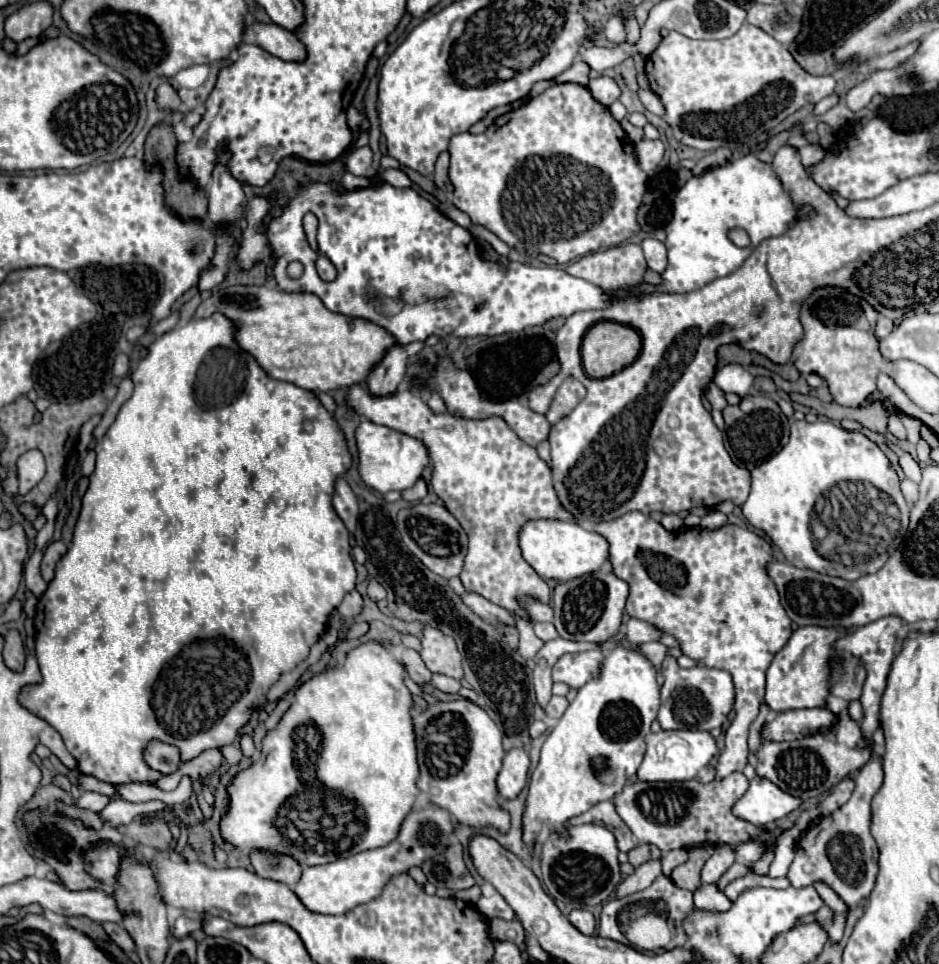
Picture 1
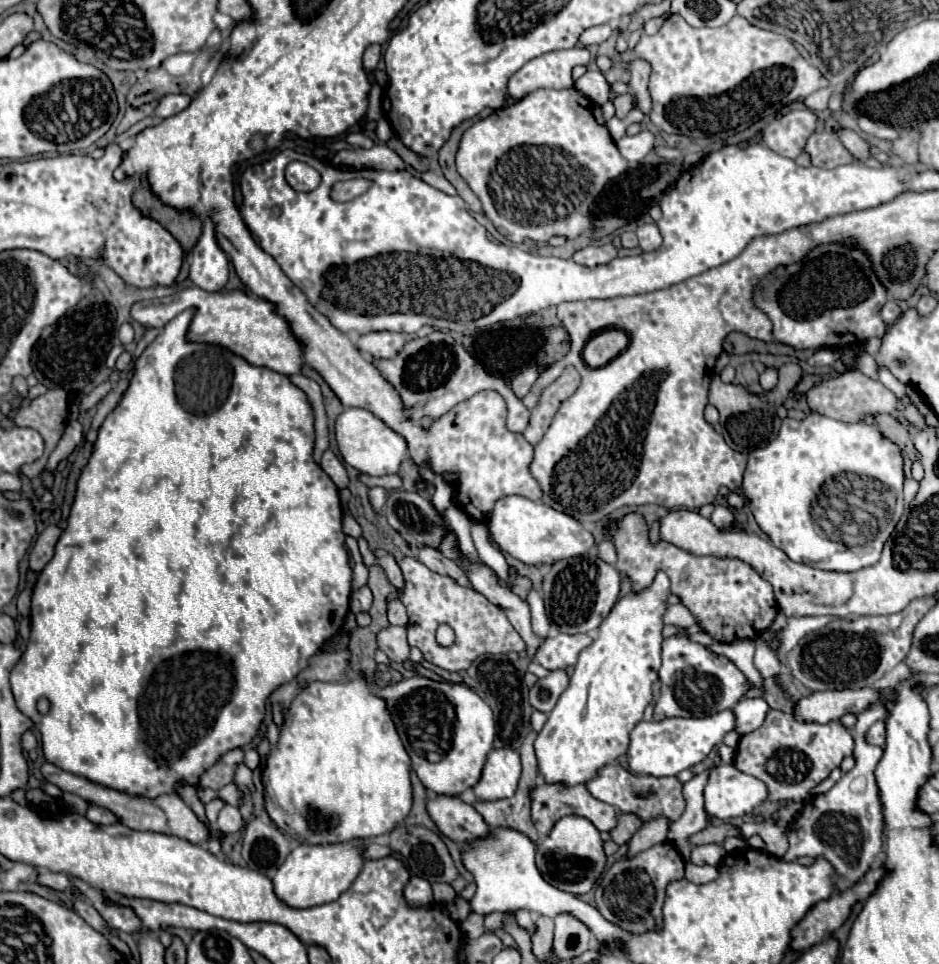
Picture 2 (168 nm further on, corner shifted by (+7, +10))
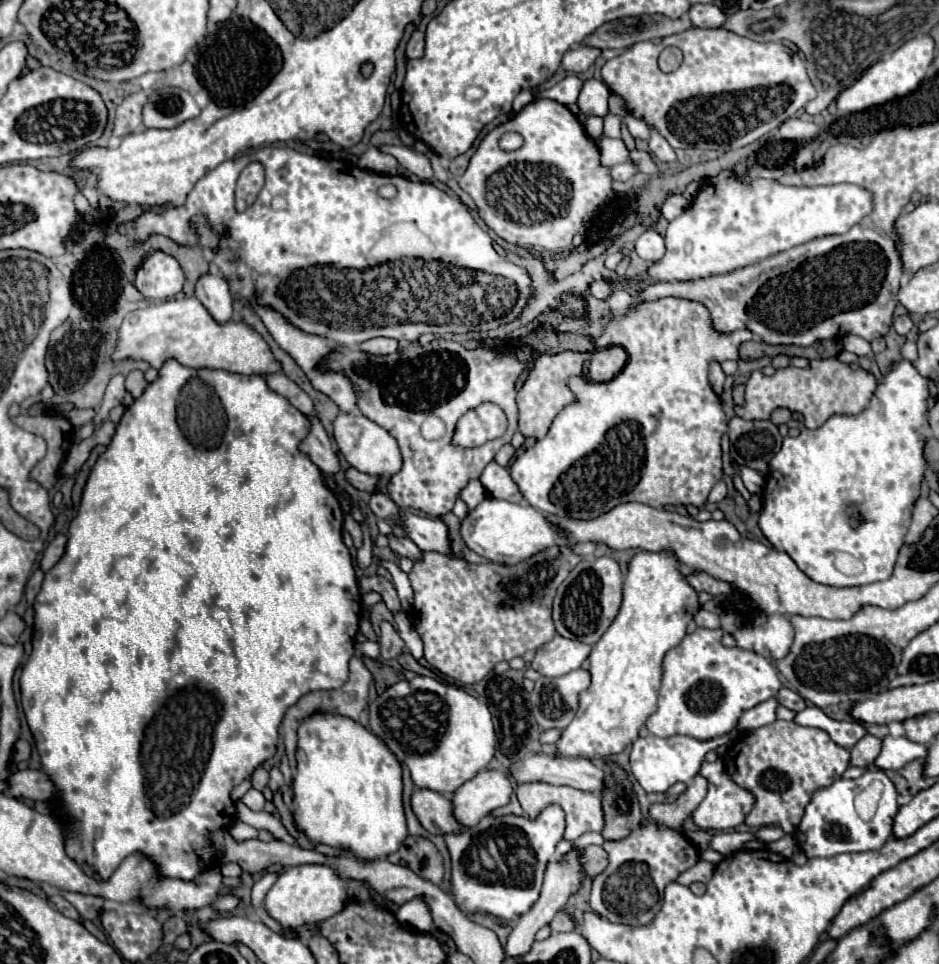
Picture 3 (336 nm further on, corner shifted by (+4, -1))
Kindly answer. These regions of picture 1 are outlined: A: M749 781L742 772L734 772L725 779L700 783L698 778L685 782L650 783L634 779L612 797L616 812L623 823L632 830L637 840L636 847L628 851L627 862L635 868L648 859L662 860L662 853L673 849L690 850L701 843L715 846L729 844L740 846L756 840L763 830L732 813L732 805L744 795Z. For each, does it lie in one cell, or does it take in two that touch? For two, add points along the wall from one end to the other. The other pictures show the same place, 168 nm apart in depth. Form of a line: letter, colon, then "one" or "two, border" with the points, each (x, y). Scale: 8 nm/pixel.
A: two, border (637, 844), (652, 843), (662, 852)

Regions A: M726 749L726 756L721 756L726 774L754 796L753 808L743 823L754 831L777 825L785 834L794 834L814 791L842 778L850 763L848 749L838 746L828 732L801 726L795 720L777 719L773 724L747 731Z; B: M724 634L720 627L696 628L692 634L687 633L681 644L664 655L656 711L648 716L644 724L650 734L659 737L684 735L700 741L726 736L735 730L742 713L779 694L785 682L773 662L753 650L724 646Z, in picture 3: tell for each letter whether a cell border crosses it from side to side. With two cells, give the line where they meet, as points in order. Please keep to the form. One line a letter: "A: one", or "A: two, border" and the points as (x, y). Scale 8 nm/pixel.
A: one
B: one

